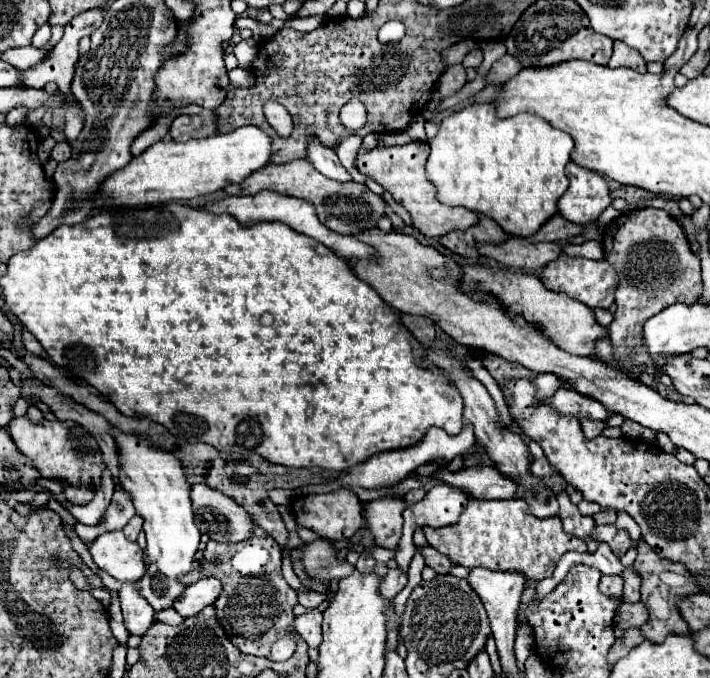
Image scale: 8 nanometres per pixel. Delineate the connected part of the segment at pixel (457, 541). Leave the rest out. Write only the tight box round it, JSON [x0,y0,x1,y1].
[423,500,587,580]

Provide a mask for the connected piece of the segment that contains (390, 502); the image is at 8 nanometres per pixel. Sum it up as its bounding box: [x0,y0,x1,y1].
[365,498,405,550]

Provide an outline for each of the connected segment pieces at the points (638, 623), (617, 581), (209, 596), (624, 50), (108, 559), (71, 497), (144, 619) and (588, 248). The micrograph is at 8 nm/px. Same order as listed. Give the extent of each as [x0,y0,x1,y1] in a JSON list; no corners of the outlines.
[[615,602,649,630],[599,576,623,598],[173,578,221,618],[609,40,647,74],[89,532,145,582],[61,482,95,506],[119,584,155,636],[563,242,603,260]]

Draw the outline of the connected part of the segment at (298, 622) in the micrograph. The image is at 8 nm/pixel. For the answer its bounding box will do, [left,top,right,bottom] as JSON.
[293,610,321,648]

